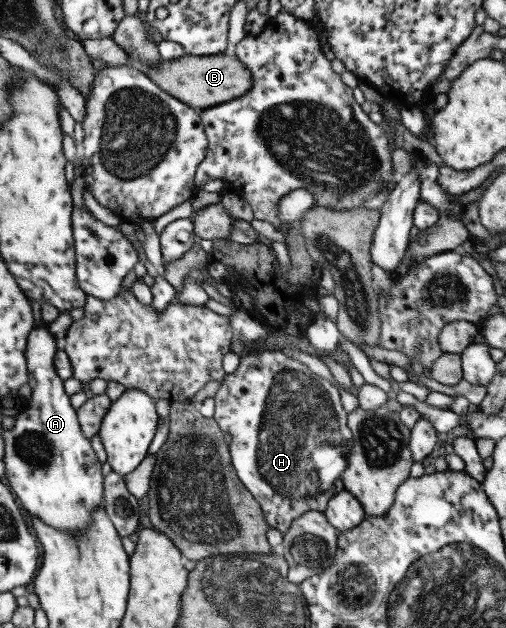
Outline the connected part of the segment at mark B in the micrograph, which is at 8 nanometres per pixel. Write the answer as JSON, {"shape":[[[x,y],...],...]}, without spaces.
{"shape":[[[224,53],[207,56],[184,54],[175,60],[159,61],[156,67],[148,68],[144,73],[163,92],[196,110],[234,100],[253,86],[252,75],[236,55]]]}

